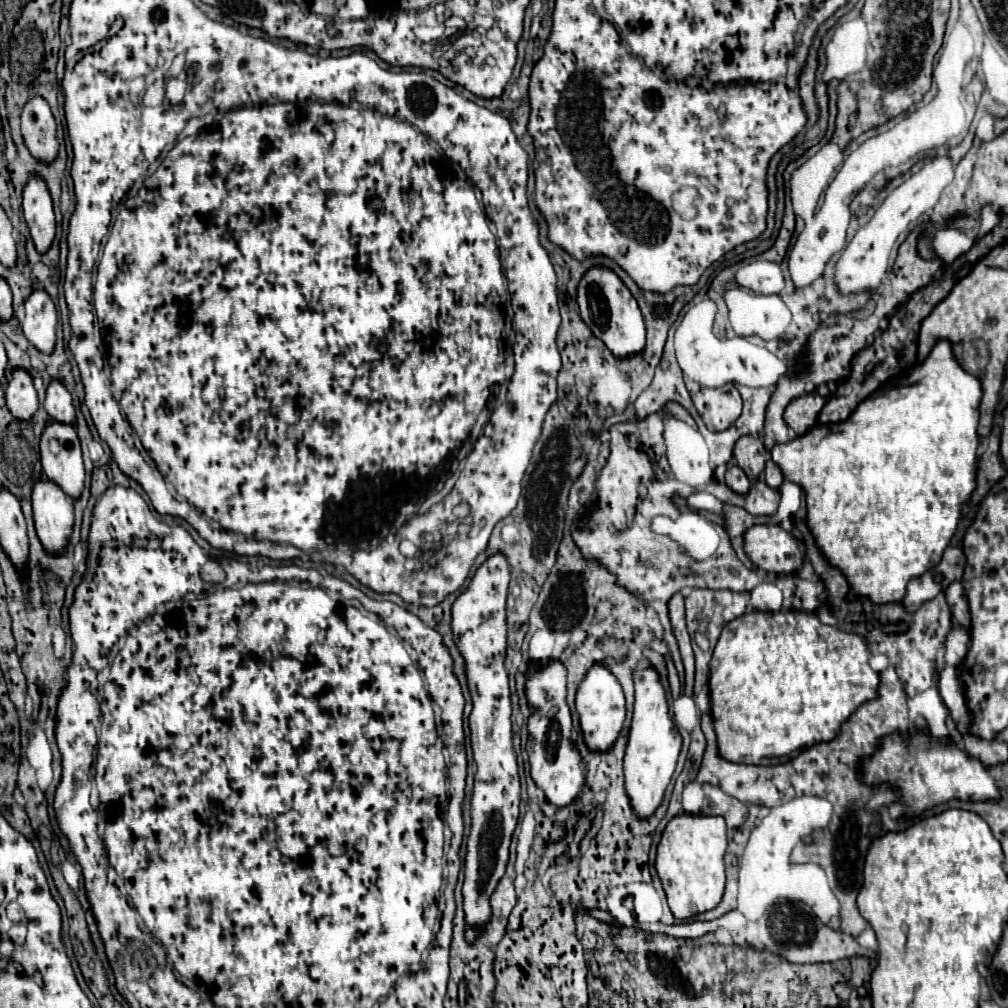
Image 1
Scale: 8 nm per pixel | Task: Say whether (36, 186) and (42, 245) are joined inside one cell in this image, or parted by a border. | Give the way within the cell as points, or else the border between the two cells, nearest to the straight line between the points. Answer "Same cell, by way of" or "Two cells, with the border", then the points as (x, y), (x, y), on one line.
Same cell, by way of (47, 232)

